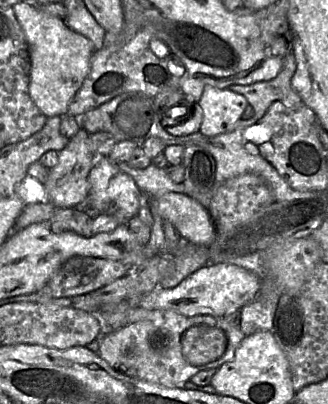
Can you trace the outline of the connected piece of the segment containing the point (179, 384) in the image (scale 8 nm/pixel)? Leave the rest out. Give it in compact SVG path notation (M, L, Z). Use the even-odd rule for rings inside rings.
M155 310L162 314L161 318L134 322L101 336L98 355L115 370L129 377L169 388L183 388L200 370L208 368L217 370L223 363L231 361L241 341L246 336L239 327L231 325L223 316L187 317L172 310ZM195 325L221 328L228 339L224 354L218 360L204 366L188 363L182 353L182 336Z

